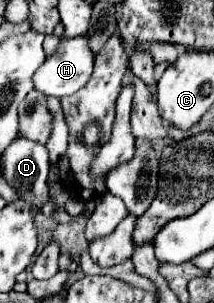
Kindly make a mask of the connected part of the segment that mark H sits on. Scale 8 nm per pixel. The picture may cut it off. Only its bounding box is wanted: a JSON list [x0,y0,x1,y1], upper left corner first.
[34,35,94,99]

